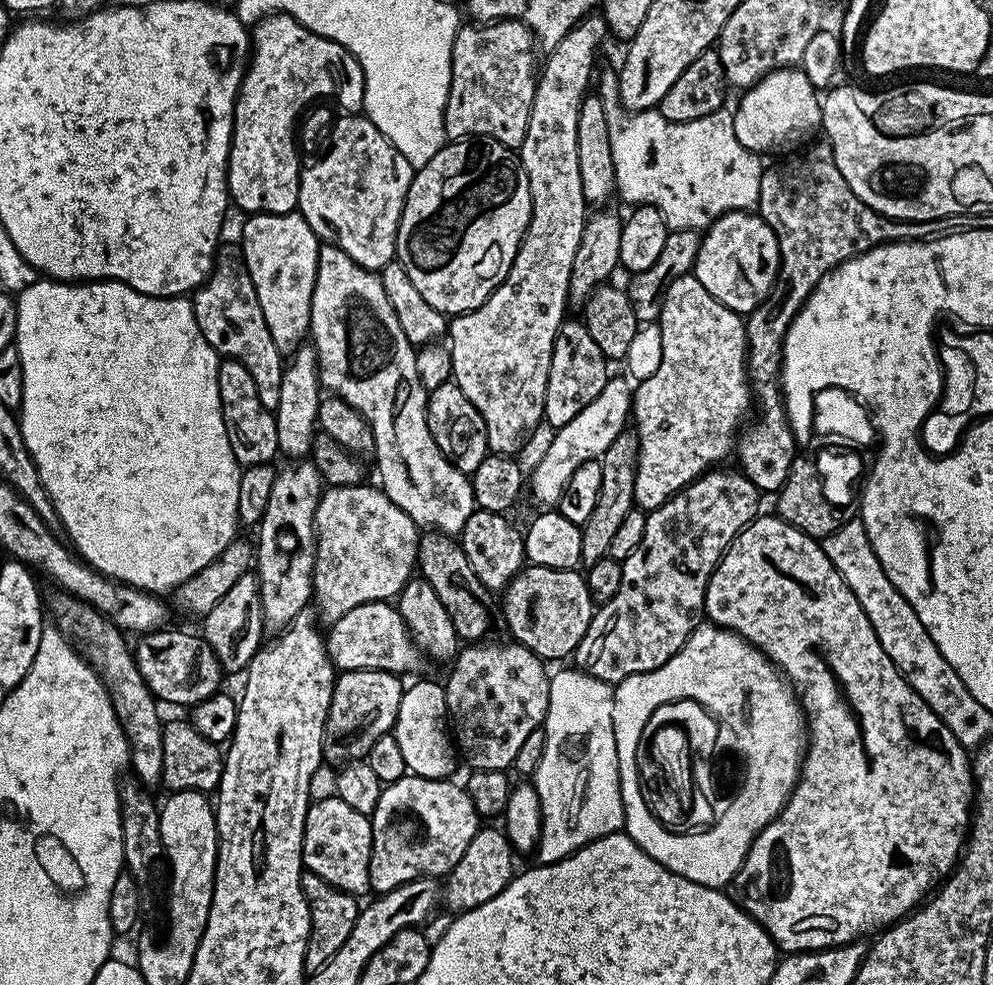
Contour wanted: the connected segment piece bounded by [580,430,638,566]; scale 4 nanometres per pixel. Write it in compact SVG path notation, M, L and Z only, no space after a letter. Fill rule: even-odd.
M635 431L620 432L618 438L614 438L614 442L610 442L610 446L599 461L602 466L602 486L598 489L598 502L594 502L594 510L590 513L590 518L586 518L586 522L580 530L582 534L580 564L584 566L598 562L608 555L610 542L614 539L615 532L636 503L634 478L638 466L638 438Z

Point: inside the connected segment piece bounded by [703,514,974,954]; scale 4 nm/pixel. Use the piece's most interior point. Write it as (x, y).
(881, 810)

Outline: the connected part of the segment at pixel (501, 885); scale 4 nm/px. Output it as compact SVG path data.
M481 827L470 840L465 854L458 860L458 865L451 869L445 879L446 900L450 908L448 910L468 911L500 894L515 873L514 857L514 849L503 829Z

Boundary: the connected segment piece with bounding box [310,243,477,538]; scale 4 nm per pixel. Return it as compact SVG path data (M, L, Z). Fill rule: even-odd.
M325 243L318 254L318 274L312 295L310 310L312 326L310 343L316 349L316 361L320 364L320 386L333 396L340 396L354 410L363 414L372 427L376 451L376 468L380 471L379 487L421 529L443 532L446 536L459 537L466 526L466 518L477 511L472 481L458 470L438 450L434 434L428 425L428 393L418 378L417 349L408 341L398 323L398 314L386 298L379 275L358 266L350 254L334 244Z

